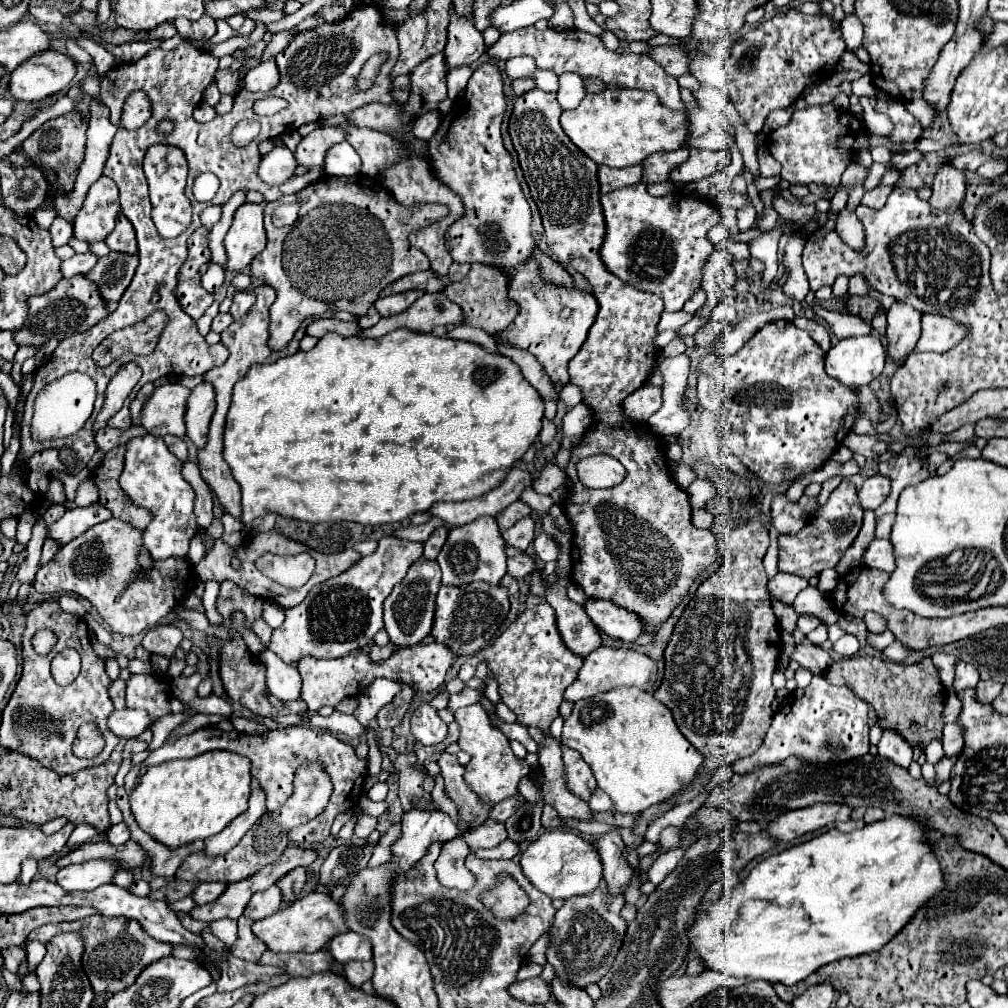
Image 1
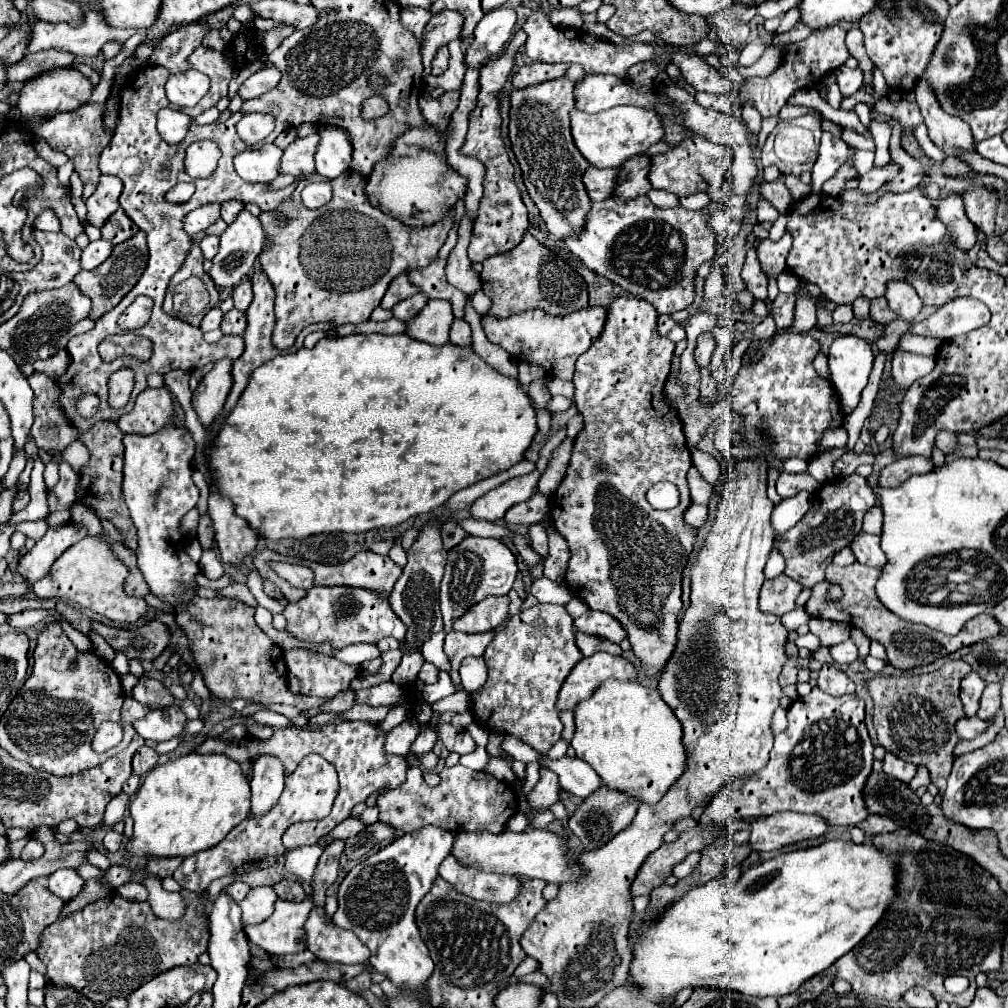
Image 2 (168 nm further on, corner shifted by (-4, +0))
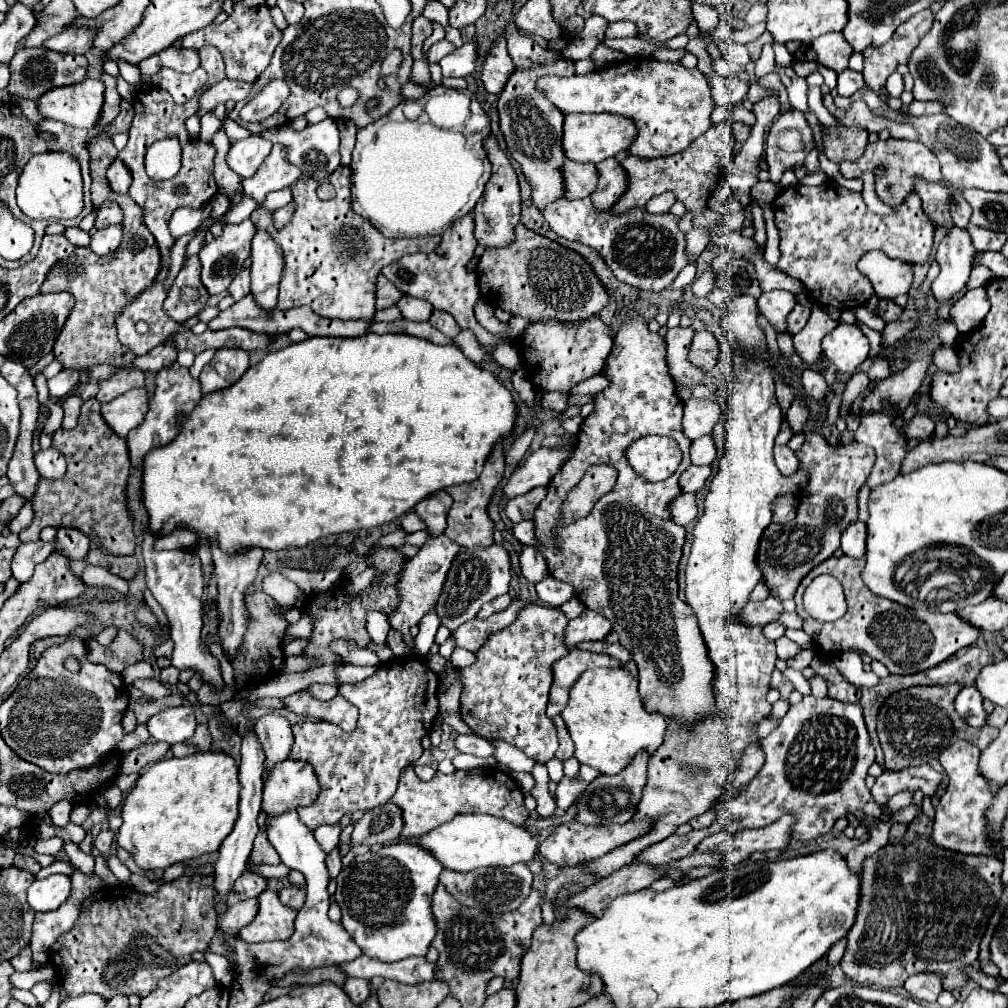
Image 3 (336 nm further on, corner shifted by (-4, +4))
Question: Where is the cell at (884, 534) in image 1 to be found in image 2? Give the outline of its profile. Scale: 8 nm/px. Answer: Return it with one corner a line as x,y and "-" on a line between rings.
875,505
875,507
871,507
871,509
867,511
867,515
865,515
865,519
863,519
863,531
879,535
879,533
881,533
881,523
883,523
883,511

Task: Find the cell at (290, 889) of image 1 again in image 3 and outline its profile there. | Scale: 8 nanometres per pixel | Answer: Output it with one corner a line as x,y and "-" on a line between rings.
297,885
285,887
285,889
279,891
279,899
281,899
283,905
287,905
287,907
301,909
303,903
305,903
305,889
301,889
301,887
297,887

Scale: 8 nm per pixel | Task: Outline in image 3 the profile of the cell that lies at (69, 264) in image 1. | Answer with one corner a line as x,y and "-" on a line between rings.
109,225
107,229
101,229
91,237
89,249
95,255
105,257
107,253
115,251
119,247
119,243
121,243
121,225

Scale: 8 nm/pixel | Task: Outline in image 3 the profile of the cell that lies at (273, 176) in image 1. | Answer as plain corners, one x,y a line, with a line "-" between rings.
247,137
231,145
227,153
227,165
241,177
253,177
259,169
259,165
267,159
271,153
273,143
263,137

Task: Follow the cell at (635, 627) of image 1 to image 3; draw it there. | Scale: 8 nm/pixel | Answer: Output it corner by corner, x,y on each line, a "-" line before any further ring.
585,609
579,617
571,619
565,631
565,641
569,647
575,647
581,641
599,641
611,633
611,623
591,609

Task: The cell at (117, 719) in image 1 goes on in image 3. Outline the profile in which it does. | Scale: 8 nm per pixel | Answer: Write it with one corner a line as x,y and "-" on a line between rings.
179,705
153,715
147,721
147,731
153,739
175,745
189,741
195,731
195,725
195,711
189,705

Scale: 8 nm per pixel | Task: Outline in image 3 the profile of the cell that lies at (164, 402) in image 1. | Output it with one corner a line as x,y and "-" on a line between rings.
145,387
131,389
125,395
101,407
101,415
107,421
107,425
121,437
125,437
137,425
141,425
147,411
149,411
149,393

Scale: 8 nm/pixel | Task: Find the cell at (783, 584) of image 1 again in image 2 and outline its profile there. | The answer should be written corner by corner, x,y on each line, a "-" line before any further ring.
785,575
765,581
759,597
759,611
783,617
791,609
795,609
795,599
799,593
801,593
801,585

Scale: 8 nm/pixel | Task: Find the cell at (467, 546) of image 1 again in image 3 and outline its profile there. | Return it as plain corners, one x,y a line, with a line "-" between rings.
493,543
489,547
463,547
459,555
453,559
451,569
447,571
443,593
439,595
439,601
435,605
435,613
439,615
441,625
455,631
459,625
473,619
487,601
507,593
509,581
511,581
511,561
503,545

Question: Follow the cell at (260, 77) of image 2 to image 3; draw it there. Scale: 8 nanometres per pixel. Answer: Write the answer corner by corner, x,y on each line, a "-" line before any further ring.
223,79
221,85
215,85
211,89
207,89
201,99
199,99
199,111
197,113
207,113
213,111
215,105
219,103
227,103
227,101
245,101
249,97
253,89
253,83
243,83
243,81
231,81
231,79

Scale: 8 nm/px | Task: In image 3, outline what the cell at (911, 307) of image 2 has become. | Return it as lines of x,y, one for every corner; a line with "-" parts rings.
883,251
865,253
859,261
859,271
869,277
881,299
891,301
899,293
909,293
913,287
913,267
887,257

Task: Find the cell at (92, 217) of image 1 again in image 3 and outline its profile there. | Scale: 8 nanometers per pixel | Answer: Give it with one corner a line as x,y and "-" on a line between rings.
119,161
111,163
111,169
107,169
107,181
113,193
125,195
131,185
131,173
127,173
127,167

